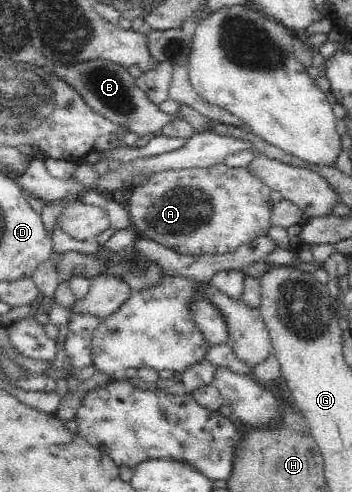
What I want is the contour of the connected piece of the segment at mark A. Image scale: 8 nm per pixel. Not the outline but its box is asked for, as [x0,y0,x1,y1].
[126,163,270,256]

